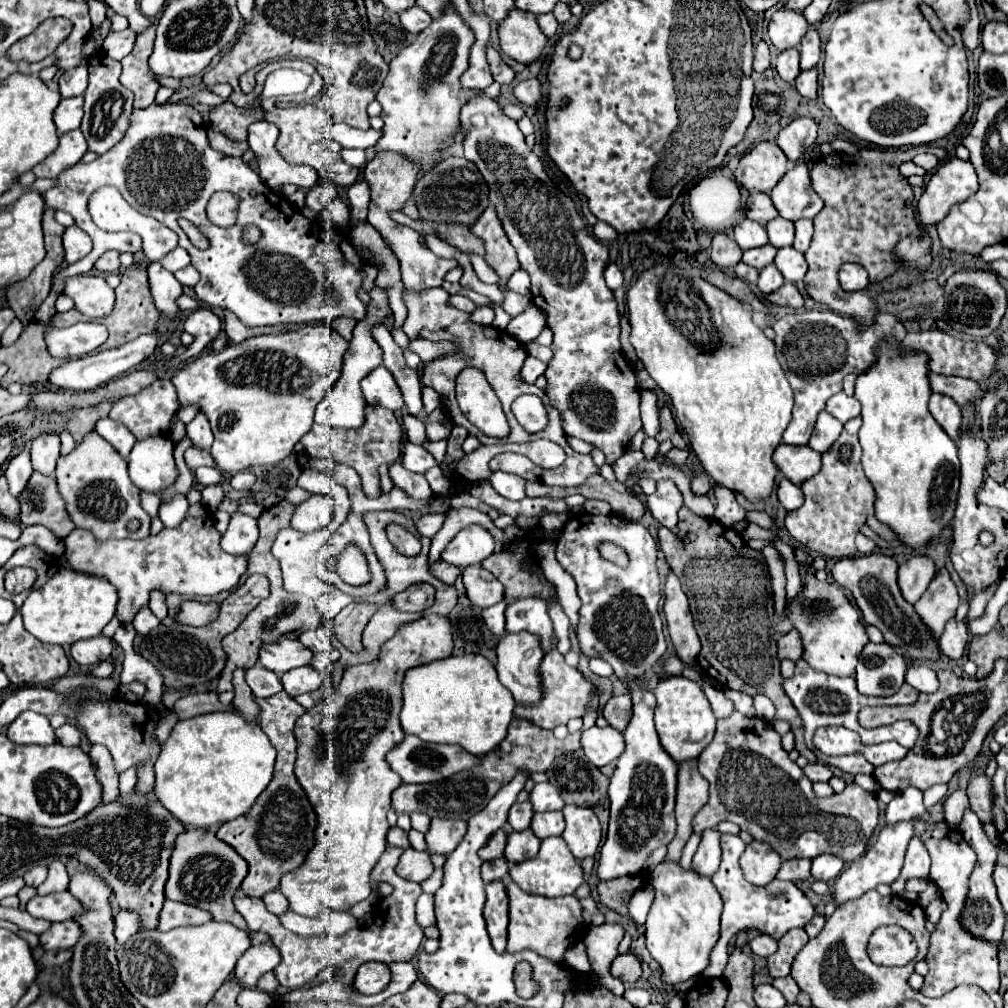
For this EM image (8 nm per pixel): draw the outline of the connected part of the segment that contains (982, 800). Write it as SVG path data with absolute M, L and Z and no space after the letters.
M986 774L972 776L968 782L968 798L972 810L978 814L982 822L990 822L990 808L992 808L992 798L990 798L990 778Z

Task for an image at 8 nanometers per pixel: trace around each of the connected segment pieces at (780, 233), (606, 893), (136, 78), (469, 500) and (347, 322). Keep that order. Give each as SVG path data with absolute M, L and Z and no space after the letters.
M774 218L766 224L766 230L768 230L768 238L770 238L770 244L776 246L776 248L784 248L784 246L792 246L792 240L794 240L794 224L790 220L784 220L784 218Z
M624 876L620 880L606 880L598 882L598 894L600 902L608 908L620 912L622 916L628 916L628 902L632 894L642 886L644 876Z
M146 28L142 34L138 34L138 40L134 44L134 50L122 60L122 76L120 82L134 92L134 108L148 108L154 102L158 82L154 80L152 70L148 68L148 58L152 54L152 42L154 42L154 30Z
M470 494L454 496L450 504L452 504L452 506L470 506L470 508L478 508L480 512L484 512L484 514L488 514L492 520L496 520L496 510L494 510L494 508L488 508L484 502L476 500L476 498L474 498L474 496L470 496Z
M338 318L338 320L332 320L332 322L326 322L328 326L334 326L346 340L352 338L352 328L356 326L356 322L352 318Z

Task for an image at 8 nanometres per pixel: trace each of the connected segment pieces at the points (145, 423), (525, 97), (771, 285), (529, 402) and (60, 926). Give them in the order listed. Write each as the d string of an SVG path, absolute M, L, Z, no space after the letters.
M160 378L152 388L118 400L110 410L110 418L122 422L140 440L152 434L166 434L176 408L178 398L172 382Z
M530 78L530 80L524 80L524 82L516 84L514 96L518 98L518 102L536 108L536 106L540 104L540 100L542 100L542 86L540 86L540 80L538 80L538 78Z
M774 264L766 266L760 270L760 278L758 278L758 288L760 292L766 296L774 290L778 290L784 284L784 276L778 272L778 268Z
M520 396L512 404L512 412L520 426L528 432L540 432L548 424L548 414L538 396Z
M72 920L52 922L48 932L40 934L40 946L42 946L44 952L68 950L78 942L80 936L82 936L80 926L76 926L76 922L72 922Z

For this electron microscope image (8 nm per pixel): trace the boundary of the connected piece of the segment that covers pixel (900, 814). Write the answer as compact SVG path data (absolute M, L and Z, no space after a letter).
M908 788L904 792L898 792L894 800L886 806L884 822L896 824L900 820L914 820L916 816L922 816L924 804L922 804L922 792L918 788Z

